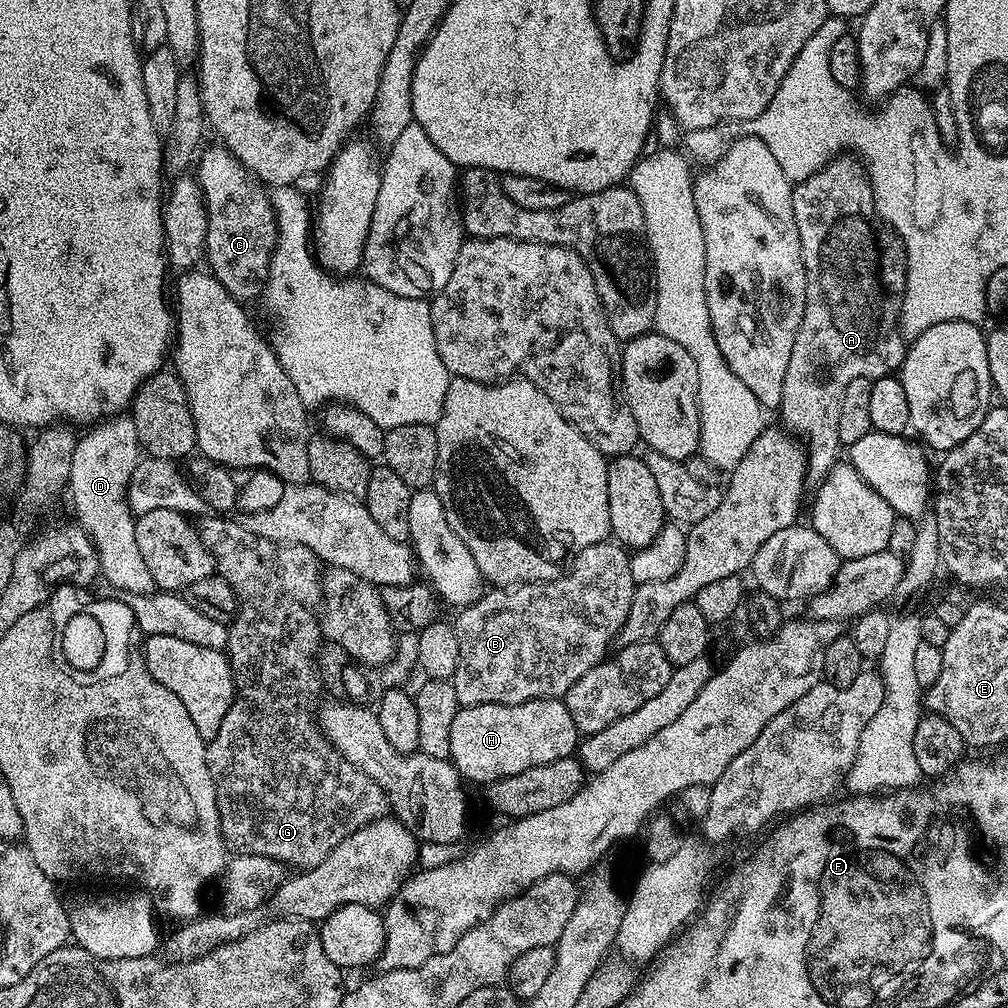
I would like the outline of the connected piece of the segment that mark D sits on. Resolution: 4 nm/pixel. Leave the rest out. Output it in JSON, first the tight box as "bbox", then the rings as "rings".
{"bbox":[67,414,156,595],"rings":[[[117,414],[99,421],[85,432],[88,433],[76,441],[67,486],[76,507],[75,523],[84,529],[96,547],[102,580],[117,588],[117,593],[146,595],[156,588],[156,583],[138,551],[136,517],[128,505],[130,474],[134,474],[142,459],[138,430],[134,430],[131,415]]]}

